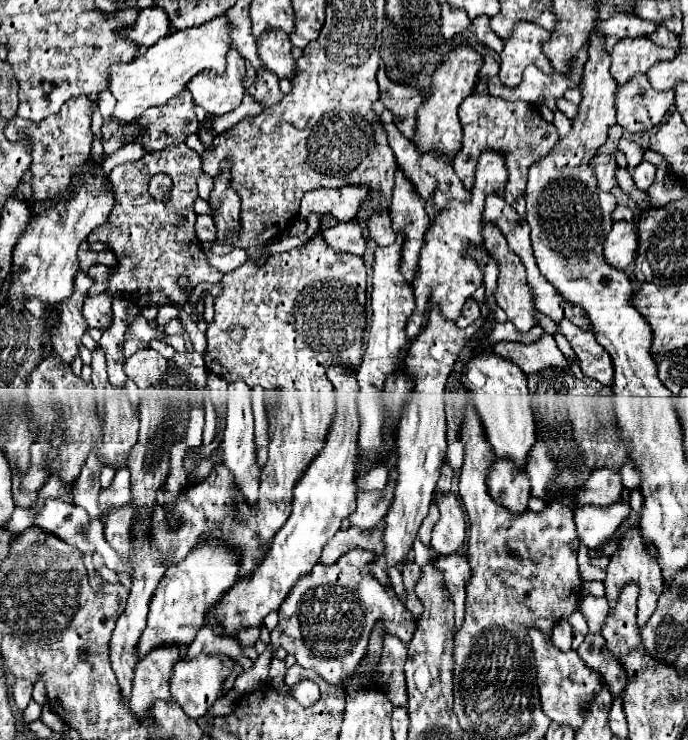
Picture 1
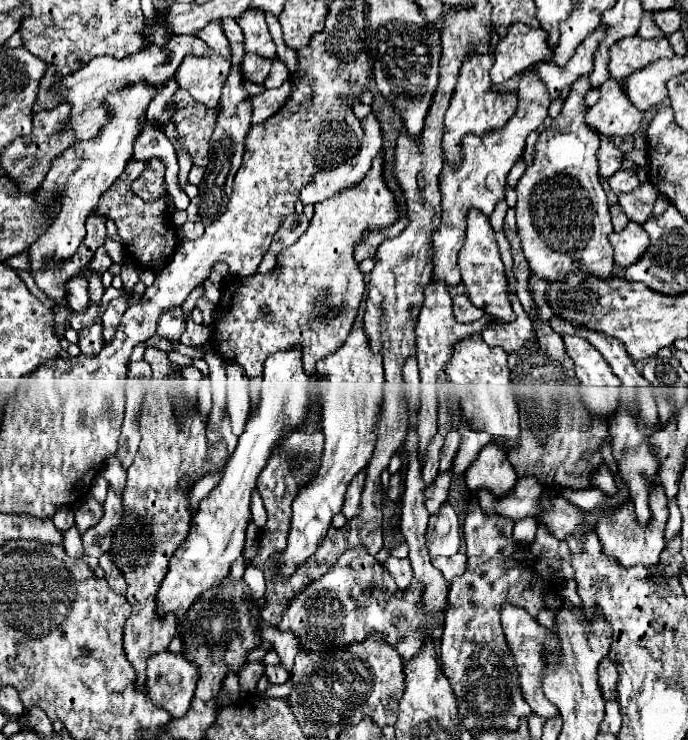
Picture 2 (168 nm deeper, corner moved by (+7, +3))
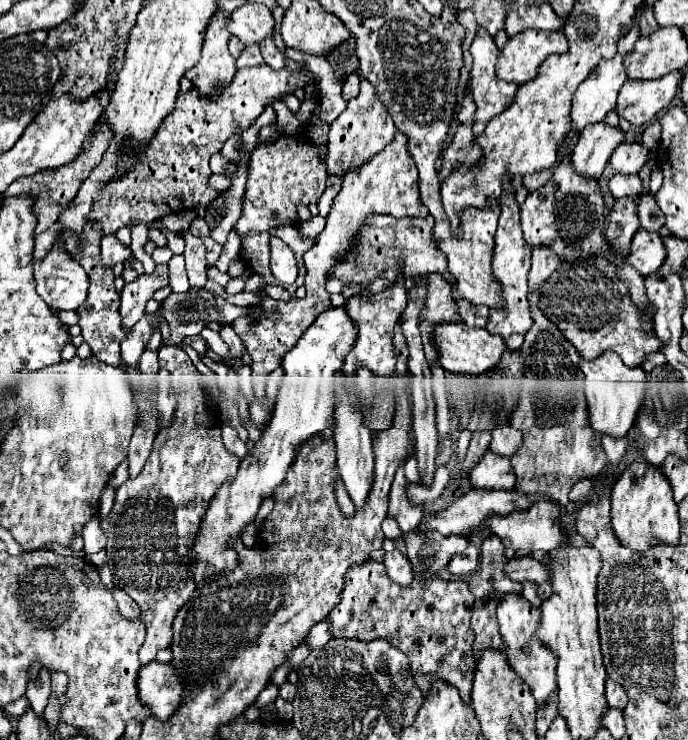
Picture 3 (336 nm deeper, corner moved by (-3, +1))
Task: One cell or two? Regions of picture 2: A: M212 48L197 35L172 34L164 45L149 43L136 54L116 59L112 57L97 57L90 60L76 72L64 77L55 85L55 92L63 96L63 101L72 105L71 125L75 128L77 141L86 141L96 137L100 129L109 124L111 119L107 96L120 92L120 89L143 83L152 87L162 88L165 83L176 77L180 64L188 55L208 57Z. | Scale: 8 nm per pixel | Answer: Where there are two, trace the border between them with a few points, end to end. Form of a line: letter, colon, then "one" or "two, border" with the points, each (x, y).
A: one

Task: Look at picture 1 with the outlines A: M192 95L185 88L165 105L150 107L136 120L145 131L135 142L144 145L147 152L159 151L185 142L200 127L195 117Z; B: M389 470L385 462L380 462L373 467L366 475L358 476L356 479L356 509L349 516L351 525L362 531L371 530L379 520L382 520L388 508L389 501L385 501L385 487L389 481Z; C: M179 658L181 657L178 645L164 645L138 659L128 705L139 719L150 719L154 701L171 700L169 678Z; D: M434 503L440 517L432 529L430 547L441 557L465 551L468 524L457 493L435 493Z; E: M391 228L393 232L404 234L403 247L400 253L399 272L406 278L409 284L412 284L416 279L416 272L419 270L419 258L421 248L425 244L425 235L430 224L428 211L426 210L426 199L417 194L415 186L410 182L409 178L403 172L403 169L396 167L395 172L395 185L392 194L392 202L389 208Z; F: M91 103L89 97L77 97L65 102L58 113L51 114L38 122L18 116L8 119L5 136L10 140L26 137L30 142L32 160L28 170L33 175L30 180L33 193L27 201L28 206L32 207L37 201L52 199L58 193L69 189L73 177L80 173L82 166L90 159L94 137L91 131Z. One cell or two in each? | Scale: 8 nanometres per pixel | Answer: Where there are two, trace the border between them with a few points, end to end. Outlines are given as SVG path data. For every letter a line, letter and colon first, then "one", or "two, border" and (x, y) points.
A: one
B: one
C: one
D: one
E: one
F: one

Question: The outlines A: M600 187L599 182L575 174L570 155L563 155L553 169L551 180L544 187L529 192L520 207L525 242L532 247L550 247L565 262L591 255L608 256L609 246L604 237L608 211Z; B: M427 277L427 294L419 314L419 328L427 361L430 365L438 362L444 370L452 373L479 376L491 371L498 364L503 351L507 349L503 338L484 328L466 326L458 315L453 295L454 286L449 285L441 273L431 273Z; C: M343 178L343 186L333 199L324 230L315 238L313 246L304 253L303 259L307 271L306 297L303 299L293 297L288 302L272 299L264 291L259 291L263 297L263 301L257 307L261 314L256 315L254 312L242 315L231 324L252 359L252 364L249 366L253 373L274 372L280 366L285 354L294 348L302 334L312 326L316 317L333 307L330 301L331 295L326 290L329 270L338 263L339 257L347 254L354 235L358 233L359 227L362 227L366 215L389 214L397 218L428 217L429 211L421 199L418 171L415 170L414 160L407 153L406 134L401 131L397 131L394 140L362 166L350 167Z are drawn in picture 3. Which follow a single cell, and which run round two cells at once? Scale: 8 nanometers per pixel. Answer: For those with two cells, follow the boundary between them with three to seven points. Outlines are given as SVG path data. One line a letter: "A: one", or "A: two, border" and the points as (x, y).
A: one
B: two, border (461, 321), (443, 321), (432, 329), (430, 337), (437, 352), (437, 361)
C: one

